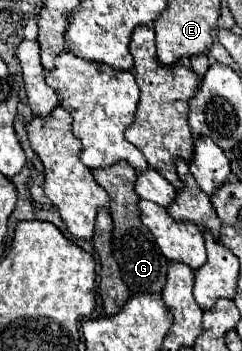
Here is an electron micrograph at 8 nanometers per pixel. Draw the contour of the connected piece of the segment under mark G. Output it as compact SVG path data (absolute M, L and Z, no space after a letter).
M118 162L118 164L108 166L108 168L92 170L92 176L108 192L108 196L112 200L110 202L110 216L114 220L112 250L114 250L114 258L118 260L122 280L126 282L128 290L132 294L156 294L156 296L160 296L164 290L164 284L166 284L168 260L162 256L160 248L156 246L154 236L140 220L140 210L138 210L140 198L134 190L134 182L138 178L136 170L130 168L126 162Z

